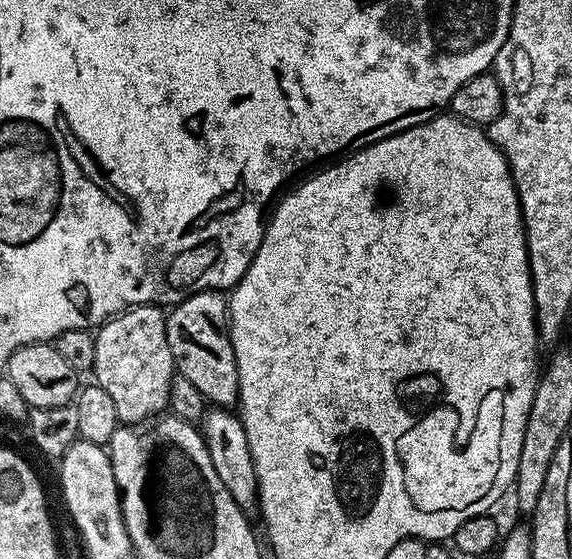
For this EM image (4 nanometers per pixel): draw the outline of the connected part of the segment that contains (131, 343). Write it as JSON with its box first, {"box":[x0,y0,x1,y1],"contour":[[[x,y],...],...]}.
{"box":[93,304,176,426],"contour":[[[137,304],[128,307],[127,311],[100,324],[94,333],[94,338],[93,380],[101,386],[101,390],[108,392],[109,398],[113,398],[113,406],[117,406],[120,421],[127,426],[139,426],[158,417],[168,407],[171,377],[176,375],[173,354],[169,350],[167,341],[164,309],[153,304]]]}

